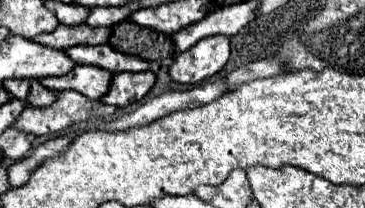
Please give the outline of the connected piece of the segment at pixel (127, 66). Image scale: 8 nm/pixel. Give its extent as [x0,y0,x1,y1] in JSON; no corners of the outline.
[66,45,148,73]

